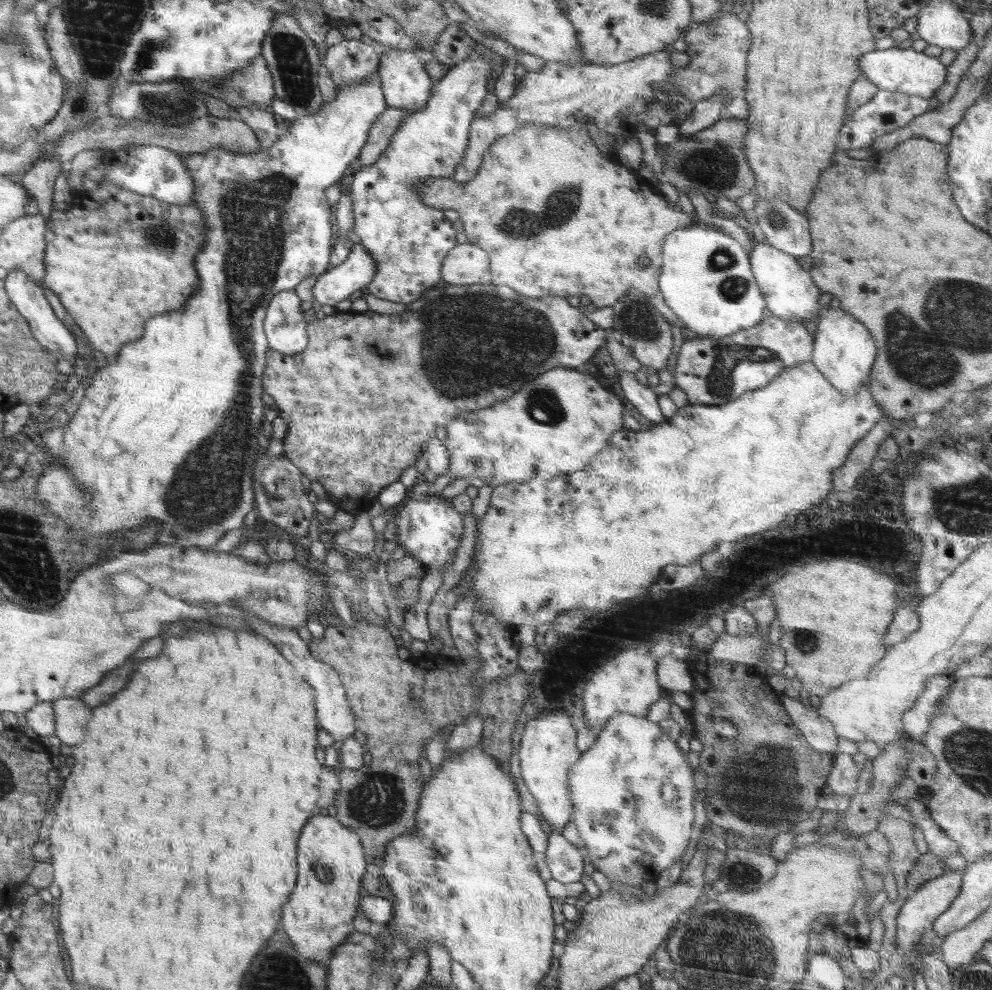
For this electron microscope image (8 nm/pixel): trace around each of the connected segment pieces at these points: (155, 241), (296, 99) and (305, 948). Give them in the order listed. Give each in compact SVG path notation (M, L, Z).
M104 180L93 191L86 193L74 191L72 199L73 205L70 208L66 210L54 209L54 212L50 214L48 224L45 224L45 275L43 287L49 288L57 294L62 306L73 316L74 322L81 328L81 331L90 338L90 342L92 342L92 346L96 351L100 350L104 355L118 356L119 350L123 348L124 344L134 342L144 334L144 322L148 318L152 318L154 314L166 312L166 310L178 310L180 306L182 306L180 309L183 309L183 306L187 305L186 300L194 297L195 290L199 289L199 278L194 266L194 259L198 251L206 245L207 212L200 210L199 206L174 204L158 200L153 196L132 192Z
M279 14L273 21L270 30L266 33L261 46L261 55L266 59L267 67L273 79L275 96L290 107L294 107L296 119L316 114L322 107L322 94L318 86L319 66L321 58L317 44L300 28L298 21L292 15Z
M327 813L318 814L320 816L312 816L308 820L308 826L304 826L304 838L300 838L300 886L296 886L296 894L292 894L292 902L288 902L288 908L284 910L284 930L288 930L288 936L296 942L296 950L300 950L300 954L325 963L337 946L354 932L353 920L359 911L361 880L367 862L356 833L336 817Z

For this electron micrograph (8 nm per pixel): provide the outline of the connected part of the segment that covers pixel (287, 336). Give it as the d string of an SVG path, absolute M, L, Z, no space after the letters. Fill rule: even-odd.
M294 289L281 290L272 297L263 322L270 350L294 355L307 347L307 323L300 309L301 304Z

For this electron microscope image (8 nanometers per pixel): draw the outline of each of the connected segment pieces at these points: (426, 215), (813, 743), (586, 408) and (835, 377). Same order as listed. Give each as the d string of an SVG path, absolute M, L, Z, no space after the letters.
M474 51L464 61L452 67L435 83L433 94L424 110L404 118L398 130L390 138L388 147L376 162L362 167L350 184L350 198L353 200L353 229L361 238L362 246L368 251L376 265L374 278L367 286L369 294L395 303L409 304L418 300L421 293L442 285L441 266L444 257L457 245L457 228L444 215L443 210L422 204L417 195L417 186L429 177L451 177L456 165L466 154L472 120L488 93L487 78L491 73L491 62L486 55Z
M785 694L780 696L783 708L808 744L817 751L838 754L838 736L830 722L820 718L817 710L806 708L799 700Z
M560 366L552 368L534 378L532 382L526 382L512 398L454 417L445 426L444 446L449 454L445 474L454 474L457 479L482 478L488 482L486 486L479 488L470 510L478 525L490 506L492 491L497 486L510 482L526 482L532 477L548 480L567 472L584 469L592 457L608 444L612 434L623 429L624 403L610 390L606 392L594 378L588 378L582 372Z
M824 304L819 308L819 321L816 326L816 333L813 339L812 362L817 370L828 379L832 386L835 386L845 395L853 395L866 381L870 379L872 367L876 360L877 348L869 333L869 330L860 321L857 321L850 313L843 311L840 307L834 309Z

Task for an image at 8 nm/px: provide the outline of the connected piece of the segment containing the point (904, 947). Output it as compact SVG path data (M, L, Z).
M944 871L940 876L925 882L918 890L915 890L903 903L897 916L897 940L902 952L907 956L915 951L915 946L922 940L922 934L932 929L932 925L961 891L962 877L959 871Z

